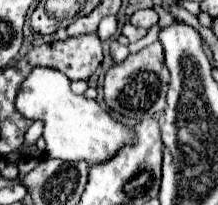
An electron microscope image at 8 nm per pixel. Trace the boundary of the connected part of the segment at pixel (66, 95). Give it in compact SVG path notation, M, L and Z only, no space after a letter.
M36 66L22 82L16 96L16 110L28 120L44 122L46 158L60 158L66 162L86 160L88 164L98 164L112 158L124 144L132 142L130 128L116 122L96 100L76 96L70 90L70 78L60 70L46 66Z

